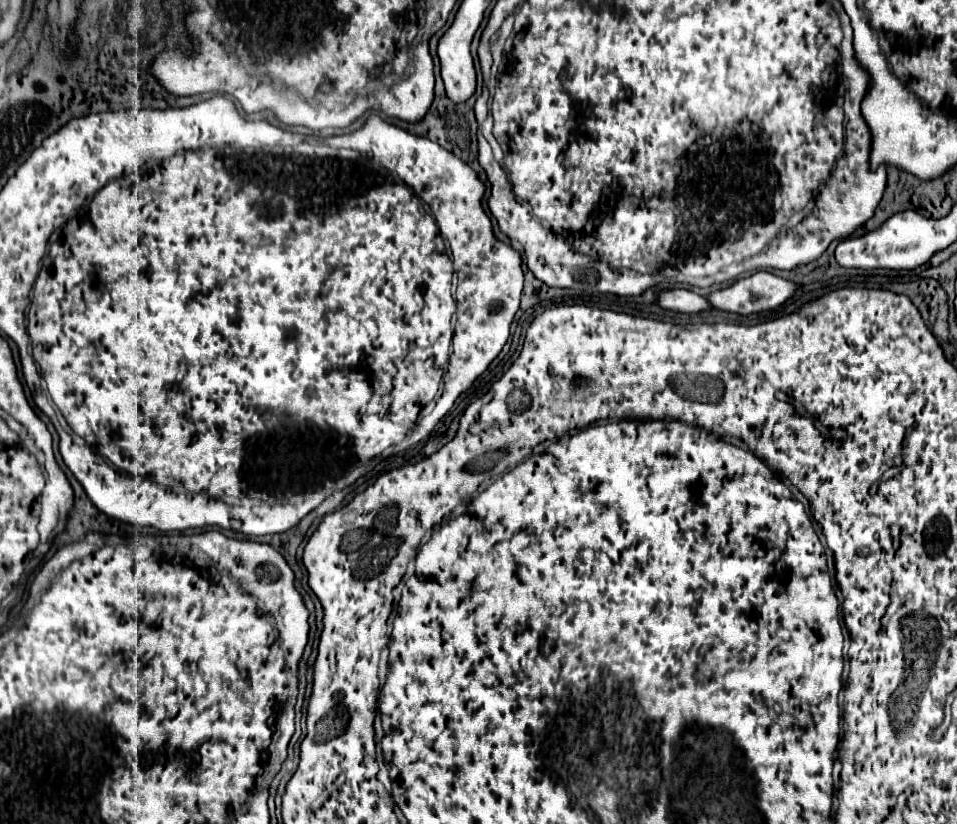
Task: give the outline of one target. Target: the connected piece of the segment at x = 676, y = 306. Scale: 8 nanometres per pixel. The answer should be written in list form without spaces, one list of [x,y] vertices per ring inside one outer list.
[[[685,288],[661,292],[659,294],[659,306],[667,308],[667,310],[675,310],[675,312],[687,312],[687,314],[703,312],[703,310],[711,308],[707,298],[703,298],[691,290],[685,290]]]

